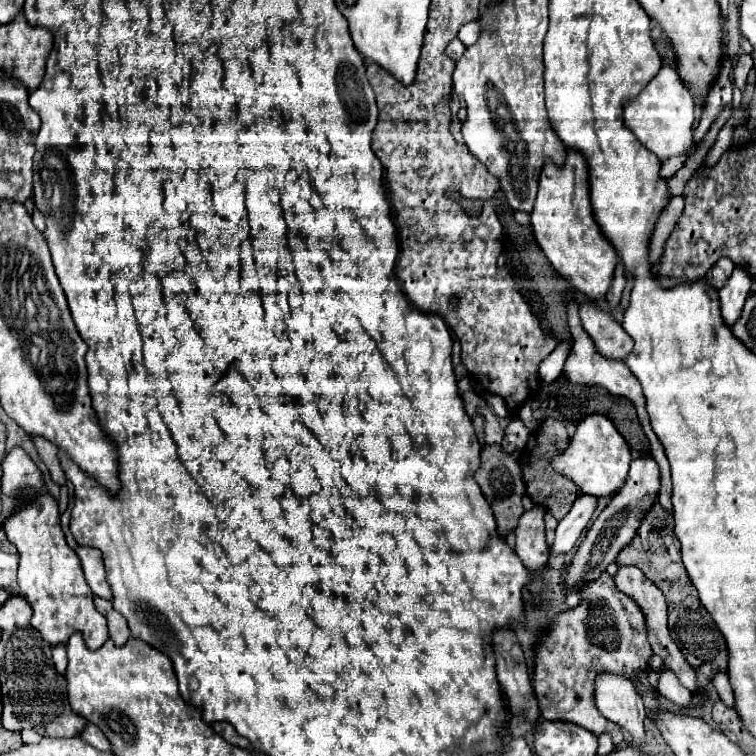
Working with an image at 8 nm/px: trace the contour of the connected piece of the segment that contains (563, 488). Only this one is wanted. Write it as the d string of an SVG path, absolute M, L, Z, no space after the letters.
M545 418L545 422L539 426L539 430L535 430L531 434L531 438L519 458L521 470L525 474L523 480L525 480L525 486L527 486L531 500L537 504L543 504L555 516L555 520L563 520L563 516L571 510L571 506L577 498L577 486L573 486L571 480L567 480L563 474L559 474L551 466L551 458L557 454L563 454L567 444L569 444L569 434L567 434L565 426L553 418Z

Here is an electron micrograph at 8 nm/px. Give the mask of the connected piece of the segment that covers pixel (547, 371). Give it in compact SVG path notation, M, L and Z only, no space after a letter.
M559 344L559 346L539 364L537 376L539 376L541 382L549 384L549 382L553 382L553 380L561 374L563 364L565 364L565 358L567 358L567 352L569 352L569 346L567 346L567 344Z

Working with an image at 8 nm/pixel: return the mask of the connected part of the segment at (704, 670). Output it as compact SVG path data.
M657 502L651 512L643 518L637 536L619 552L617 564L633 564L665 594L669 606L669 630L671 638L681 646L687 662L697 670L699 678L699 692L707 694L709 682L715 672L727 670L727 646L723 636L719 634L711 614L699 602L697 590L691 586L687 578L687 570L681 562L679 540L673 534L673 516L667 514L661 504Z

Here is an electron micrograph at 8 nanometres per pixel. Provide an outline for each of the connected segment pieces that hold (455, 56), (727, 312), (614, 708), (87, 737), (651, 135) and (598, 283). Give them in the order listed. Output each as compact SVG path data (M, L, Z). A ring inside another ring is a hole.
M455 38L455 40L451 40L451 42L447 44L447 56L449 56L451 60L455 60L455 62L463 56L463 50L465 50L465 44L463 44L459 38Z
M735 266L731 278L719 290L721 314L723 314L723 320L727 322L727 326L733 326L735 320L739 318L739 310L743 310L745 294L749 294L749 290L751 290L749 272L745 270L745 266Z
M603 674L595 688L595 700L605 718L617 722L631 734L631 748L641 750L645 744L645 708L635 684L619 676Z
M87 724L87 728L83 730L81 738L83 738L85 742L89 742L89 744L91 744L93 748L97 748L97 750L111 750L111 742L107 740L107 736L105 736L95 724Z
M663 66L661 72L641 90L641 94L635 100L627 102L623 116L633 134L661 162L673 156L683 156L685 160L689 160L697 150L697 142L693 136L693 116L695 116L693 96L689 94L677 70L673 70L671 66Z
M567 154L563 168L557 168L553 162L545 162L539 192L531 212L531 226L537 244L551 262L551 266L579 292L589 300L603 300L615 274L617 254L613 246L603 238L593 214L591 202L587 202L587 166L579 154Z

